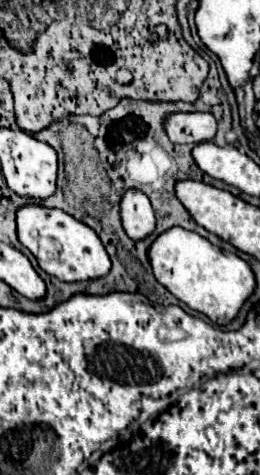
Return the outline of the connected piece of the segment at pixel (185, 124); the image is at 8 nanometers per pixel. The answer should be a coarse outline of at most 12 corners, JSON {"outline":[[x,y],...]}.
{"outline":[[210,111],[170,113],[172,143],[204,143],[216,135]]}

